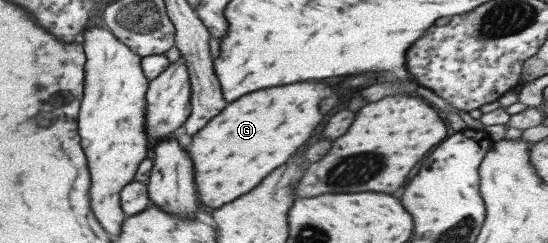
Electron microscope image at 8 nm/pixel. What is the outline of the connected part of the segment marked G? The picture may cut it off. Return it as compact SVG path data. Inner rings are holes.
M292 83L292 85L284 85L284 87L272 87L268 91L254 91L252 95L242 95L240 99L228 103L200 131L196 131L190 139L190 143L184 147L192 161L198 201L204 203L204 207L216 210L224 203L230 203L238 195L256 187L262 177L266 177L274 167L282 165L310 137L312 129L320 123L320 115L324 117L332 109L336 99L338 99L336 91L328 85Z

